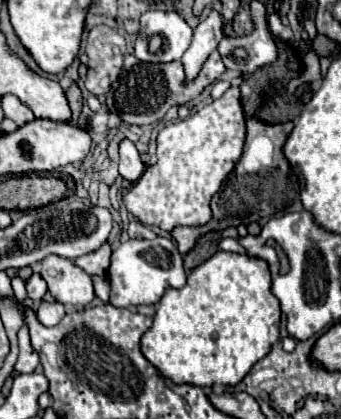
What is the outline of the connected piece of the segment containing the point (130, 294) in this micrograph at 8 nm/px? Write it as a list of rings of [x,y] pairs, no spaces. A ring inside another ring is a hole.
[[[156,237],[154,241],[146,239],[128,239],[112,251],[110,267],[110,303],[114,307],[132,307],[132,305],[154,305],[160,301],[166,289],[184,287],[186,273],[182,267],[182,257],[172,243],[172,239]]]

